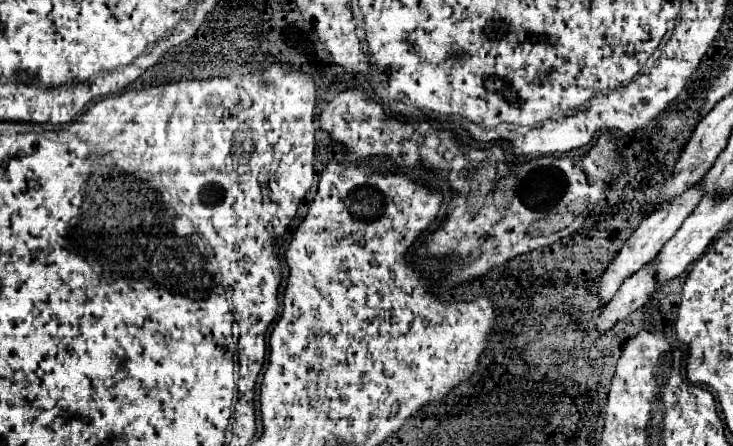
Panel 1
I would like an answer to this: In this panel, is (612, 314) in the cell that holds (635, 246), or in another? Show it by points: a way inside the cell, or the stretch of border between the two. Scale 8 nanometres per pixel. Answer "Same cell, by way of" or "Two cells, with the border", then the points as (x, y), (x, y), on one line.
Two cells, with the border (603, 307), (606, 307), (612, 301), (612, 298), (618, 293), (620, 286), (630, 276), (633, 276), (633, 273), (641, 270), (646, 264), (652, 263)

